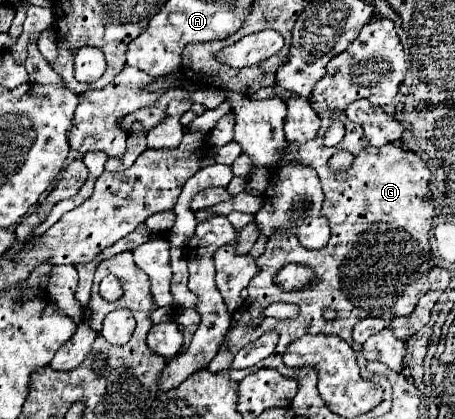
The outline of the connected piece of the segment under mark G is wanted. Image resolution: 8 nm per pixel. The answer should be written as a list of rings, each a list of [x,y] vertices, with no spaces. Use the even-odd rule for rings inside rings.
[[[337,110],[335,116],[333,112],[321,112],[321,122],[323,130],[319,136],[311,142],[305,144],[289,144],[285,152],[283,162],[299,160],[301,164],[309,164],[317,170],[323,186],[323,194],[329,200],[329,216],[325,216],[331,224],[331,238],[325,244],[325,248],[319,250],[307,250],[299,244],[295,236],[287,234],[273,234],[267,242],[267,250],[263,256],[257,258],[257,266],[261,272],[249,282],[249,298],[241,306],[233,318],[231,318],[231,328],[225,336],[223,346],[219,348],[217,356],[213,362],[207,366],[211,372],[219,372],[229,368],[229,374],[233,380],[243,380],[245,374],[241,370],[233,370],[231,362],[235,354],[255,342],[261,334],[265,332],[277,332],[279,342],[275,352],[261,360],[253,370],[257,368],[275,368],[277,372],[285,374],[285,364],[281,362],[281,356],[291,342],[305,334],[319,334],[319,332],[329,332],[339,338],[343,338],[355,352],[357,352],[357,364],[361,368],[363,378],[375,378],[375,382],[381,382],[379,376],[367,372],[365,364],[367,360],[361,356],[361,346],[353,342],[351,330],[361,318],[383,318],[391,320],[397,316],[409,316],[419,298],[429,292],[429,278],[427,272],[431,270],[429,258],[431,258],[431,246],[429,246],[429,230],[431,222],[435,218],[435,204],[433,204],[433,194],[429,190],[431,182],[431,172],[427,168],[427,162],[421,160],[415,152],[405,152],[395,144],[387,144],[385,148],[375,148],[363,138],[363,128],[355,122],[351,122],[345,112]],[[339,120],[345,126],[345,138],[343,146],[327,148],[323,144],[325,130],[331,126],[331,122]],[[337,150],[349,150],[355,160],[353,164],[343,170],[333,174],[329,168],[329,158]],[[289,262],[301,262],[309,268],[315,270],[317,282],[301,292],[283,292],[281,288],[275,286],[273,276],[279,272]],[[273,302],[293,302],[299,306],[299,316],[295,320],[277,320],[277,318],[263,318],[261,326],[247,332],[249,320],[257,318],[255,314],[261,314],[267,306]],[[325,308],[335,308],[337,318],[335,320],[325,320],[323,310]],[[245,312],[253,316],[245,316]]]

